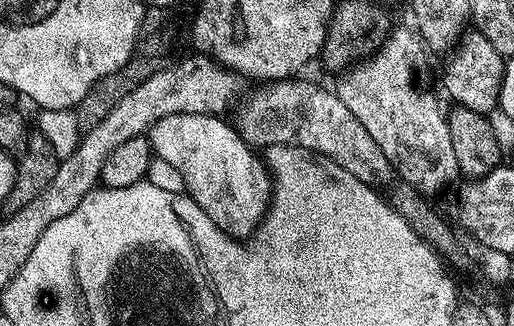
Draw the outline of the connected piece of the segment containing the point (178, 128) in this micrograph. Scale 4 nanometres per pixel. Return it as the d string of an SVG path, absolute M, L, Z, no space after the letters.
M199 113L198 115L166 115L158 119L158 123L150 130L152 152L157 157L166 159L181 174L184 180L184 188L190 194L192 200L210 215L212 222L233 239L251 238L260 228L262 222L268 216L268 208L272 204L274 181L268 171L268 166L263 160L256 161L254 149L241 137L239 128L231 129L224 122L225 118L211 113Z

